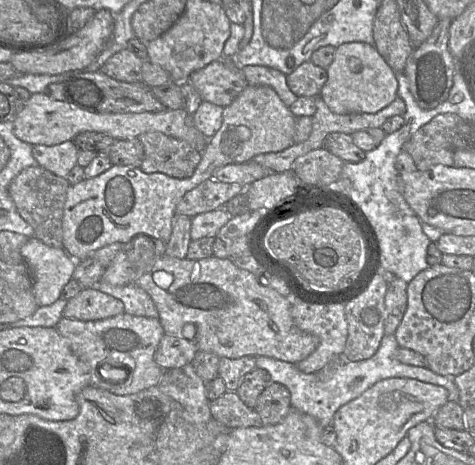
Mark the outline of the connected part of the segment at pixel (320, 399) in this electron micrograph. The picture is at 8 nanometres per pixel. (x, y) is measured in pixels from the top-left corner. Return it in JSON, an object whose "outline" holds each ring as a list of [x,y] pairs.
{"outline":[[[385,334],[377,352],[371,358],[355,362],[345,360],[339,368],[326,365],[321,371],[310,374],[300,371],[293,363],[278,359],[258,356],[255,360],[256,367],[266,370],[272,382],[282,384],[289,390],[291,407],[315,418],[321,428],[332,424],[334,415],[341,406],[358,398],[376,382],[387,378],[411,378],[438,385],[448,391],[450,400],[458,401],[458,389],[453,377],[436,374],[428,367],[411,366],[399,362],[395,358],[398,348],[395,334]]]}

